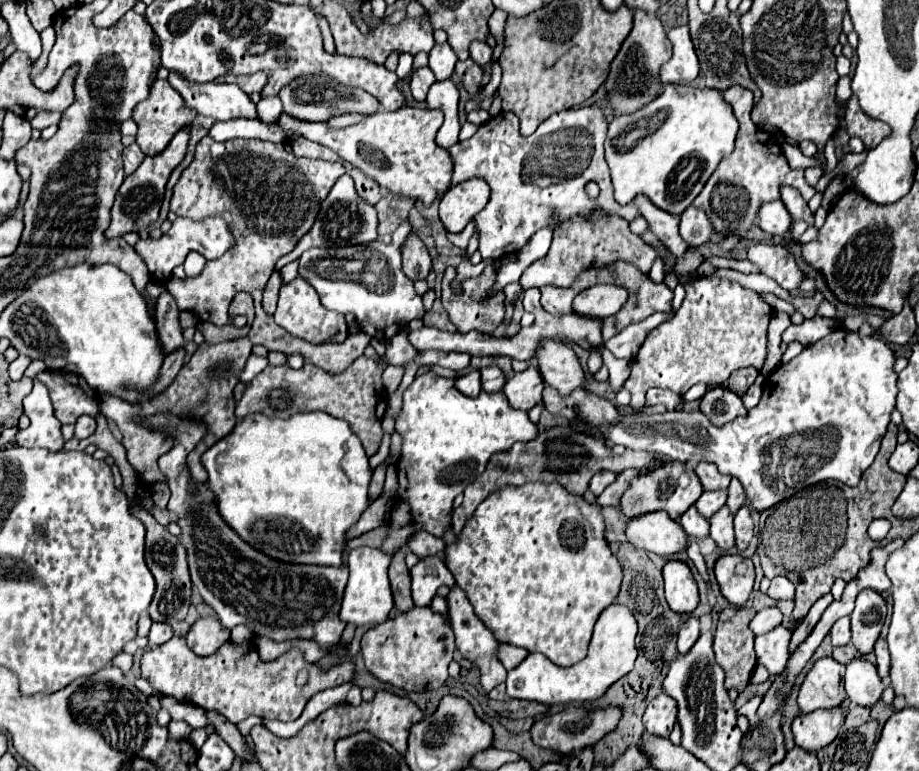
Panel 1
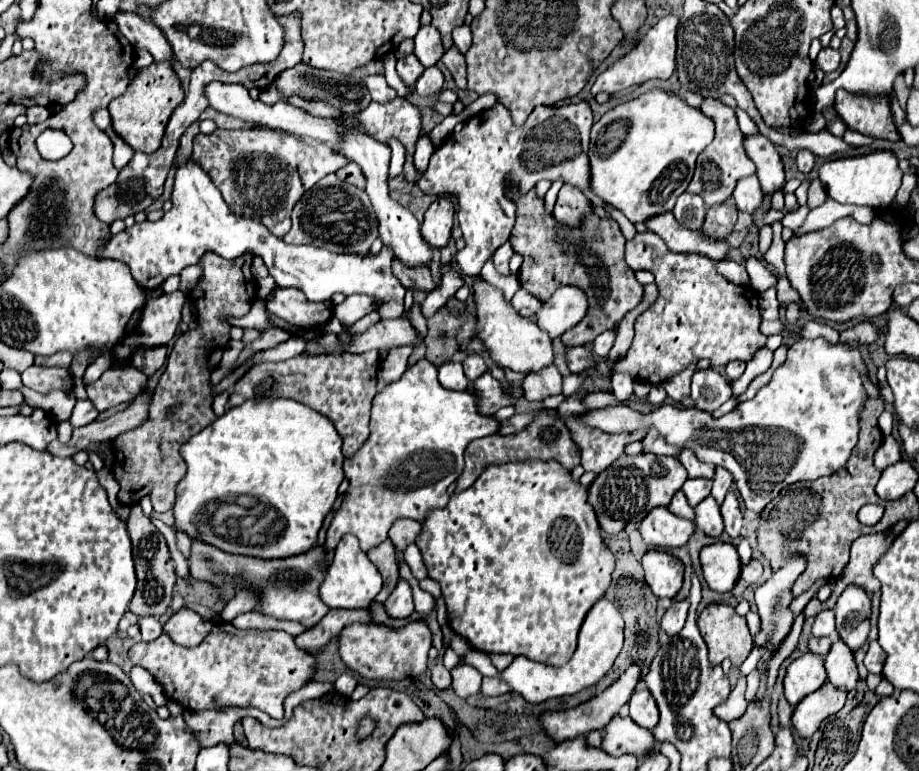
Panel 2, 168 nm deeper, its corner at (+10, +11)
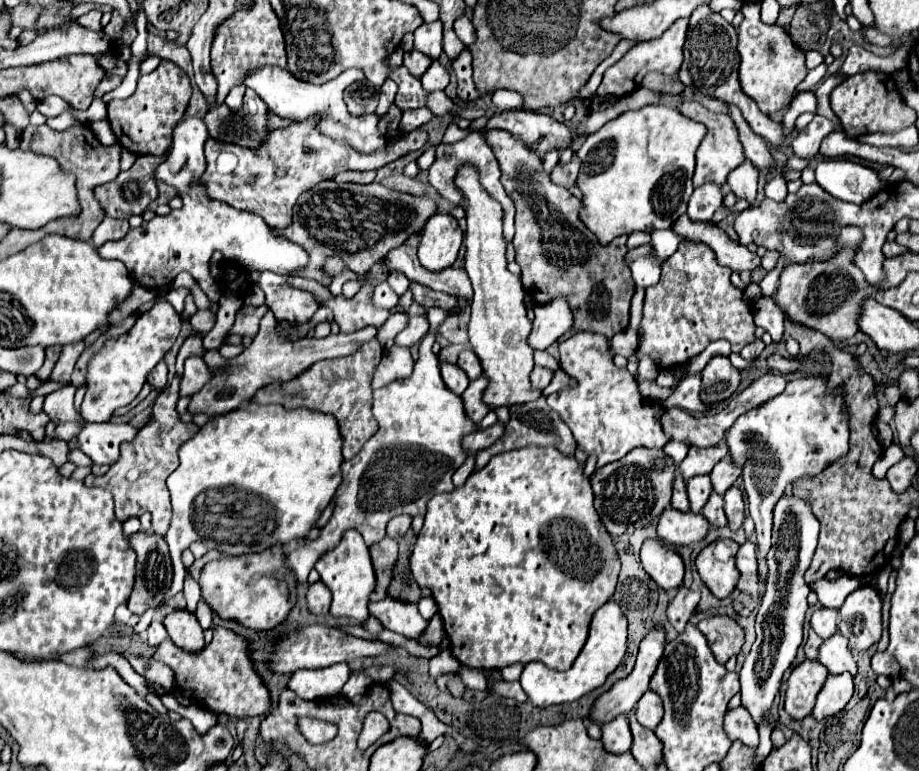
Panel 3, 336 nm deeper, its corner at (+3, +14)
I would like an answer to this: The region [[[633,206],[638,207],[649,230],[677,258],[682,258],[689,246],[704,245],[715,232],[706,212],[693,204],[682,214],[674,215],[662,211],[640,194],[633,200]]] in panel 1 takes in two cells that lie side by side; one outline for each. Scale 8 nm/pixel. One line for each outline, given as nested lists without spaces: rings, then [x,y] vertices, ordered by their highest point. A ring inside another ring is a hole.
[[[636,196],[633,206],[638,207],[642,218],[646,219],[649,230],[656,235],[662,245],[670,249],[674,257],[682,258],[689,250],[689,245],[679,233],[681,217],[662,211],[654,206],[647,197]]]
[[[692,204],[679,216],[679,233],[689,246],[704,245],[711,239],[712,233],[715,232],[714,226],[711,226],[705,211]]]

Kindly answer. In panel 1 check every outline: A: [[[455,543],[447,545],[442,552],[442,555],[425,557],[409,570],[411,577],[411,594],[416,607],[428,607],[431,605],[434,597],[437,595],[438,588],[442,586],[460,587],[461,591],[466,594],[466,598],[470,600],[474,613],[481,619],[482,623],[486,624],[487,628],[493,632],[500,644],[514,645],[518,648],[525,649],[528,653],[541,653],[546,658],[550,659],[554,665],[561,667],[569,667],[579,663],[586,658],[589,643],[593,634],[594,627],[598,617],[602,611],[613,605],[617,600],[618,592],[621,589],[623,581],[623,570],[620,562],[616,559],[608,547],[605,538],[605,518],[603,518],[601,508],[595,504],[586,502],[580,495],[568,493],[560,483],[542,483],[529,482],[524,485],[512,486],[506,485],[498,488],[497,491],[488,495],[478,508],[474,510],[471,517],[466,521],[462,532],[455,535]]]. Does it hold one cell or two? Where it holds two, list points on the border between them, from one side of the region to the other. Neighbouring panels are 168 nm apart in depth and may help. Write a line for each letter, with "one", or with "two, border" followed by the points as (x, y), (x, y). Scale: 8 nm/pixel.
A: two, border (443, 554), (443, 562), (453, 577), (455, 585)

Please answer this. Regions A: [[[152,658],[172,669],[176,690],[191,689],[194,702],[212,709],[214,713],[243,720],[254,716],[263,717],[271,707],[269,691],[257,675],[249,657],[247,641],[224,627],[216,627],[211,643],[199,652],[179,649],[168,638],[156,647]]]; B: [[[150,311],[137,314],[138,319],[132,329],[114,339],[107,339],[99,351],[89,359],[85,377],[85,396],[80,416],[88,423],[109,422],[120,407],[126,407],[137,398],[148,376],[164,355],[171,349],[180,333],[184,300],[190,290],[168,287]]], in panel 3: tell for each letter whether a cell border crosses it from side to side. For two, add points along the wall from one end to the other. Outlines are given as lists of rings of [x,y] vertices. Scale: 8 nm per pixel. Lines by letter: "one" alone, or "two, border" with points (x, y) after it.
A: one
B: two, border (160, 298), (165, 300), (180, 316)

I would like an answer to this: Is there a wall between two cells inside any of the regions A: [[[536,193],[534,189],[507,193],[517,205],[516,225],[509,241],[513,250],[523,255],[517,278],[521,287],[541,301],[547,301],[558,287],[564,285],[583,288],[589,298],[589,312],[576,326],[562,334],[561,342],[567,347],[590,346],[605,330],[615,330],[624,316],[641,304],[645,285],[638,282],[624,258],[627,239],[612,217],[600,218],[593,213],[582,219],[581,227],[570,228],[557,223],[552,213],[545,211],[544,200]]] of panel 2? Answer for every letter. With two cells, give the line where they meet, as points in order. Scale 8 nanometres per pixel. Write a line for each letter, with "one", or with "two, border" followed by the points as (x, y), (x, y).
A: one

